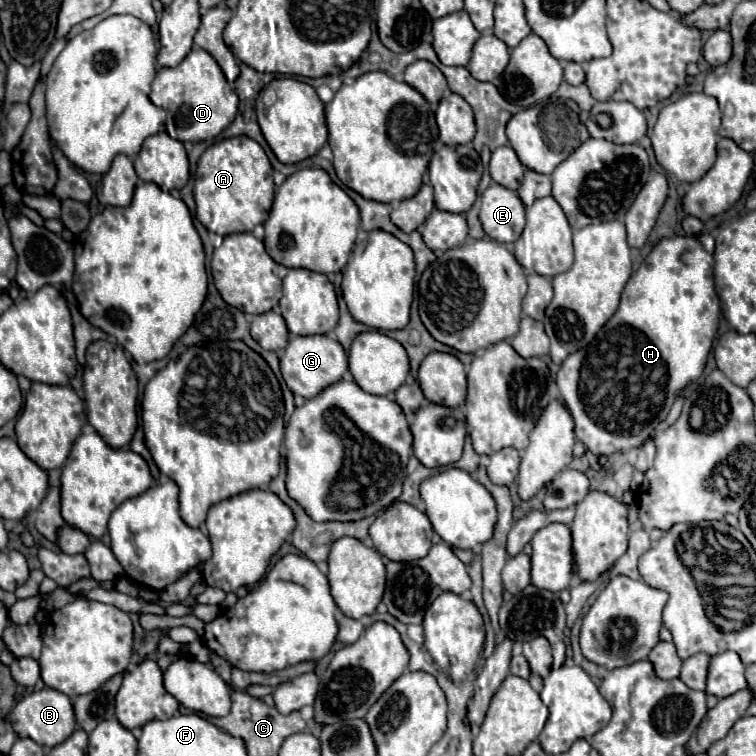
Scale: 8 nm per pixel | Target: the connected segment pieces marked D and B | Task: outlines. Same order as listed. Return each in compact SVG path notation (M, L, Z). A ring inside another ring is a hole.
M192 49L176 67L160 69L152 83L150 101L168 111L168 125L172 125L170 135L176 135L180 141L206 141L216 137L234 121L238 111L236 91L228 87L212 55L202 49Z
M48 687L24 697L20 703L16 703L16 707L10 713L10 723L18 737L30 737L42 747L60 745L74 733L74 725L76 725L70 699L64 693L60 693L56 689L48 689Z

